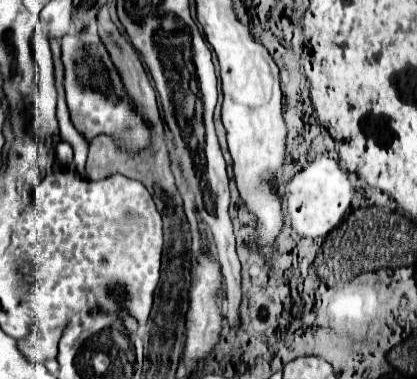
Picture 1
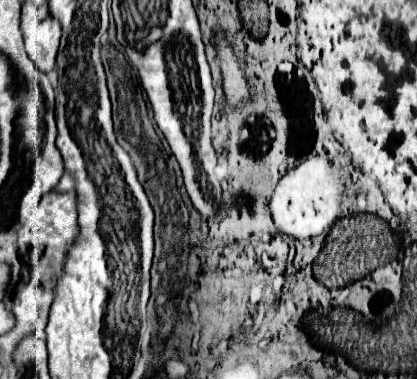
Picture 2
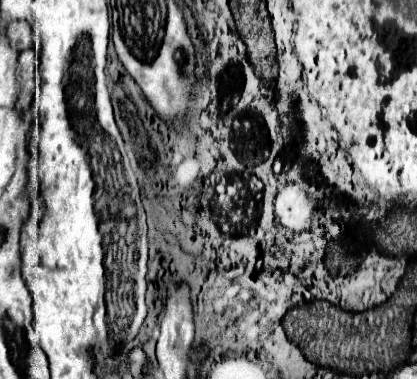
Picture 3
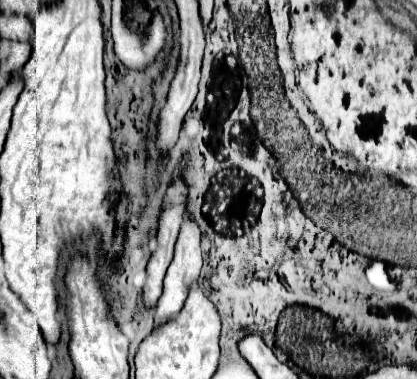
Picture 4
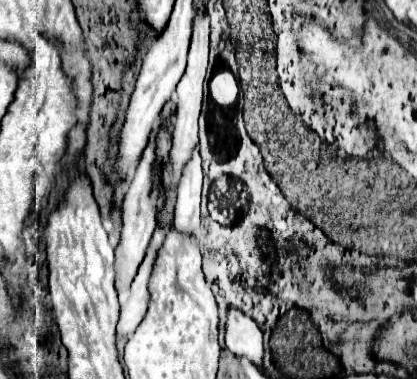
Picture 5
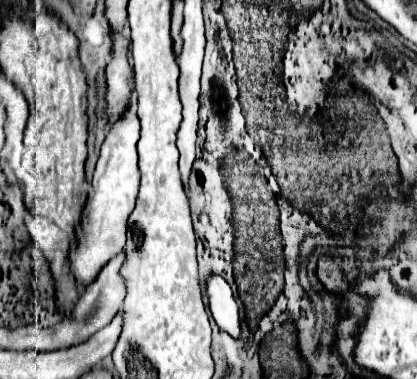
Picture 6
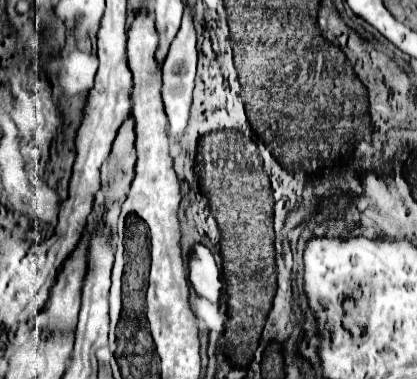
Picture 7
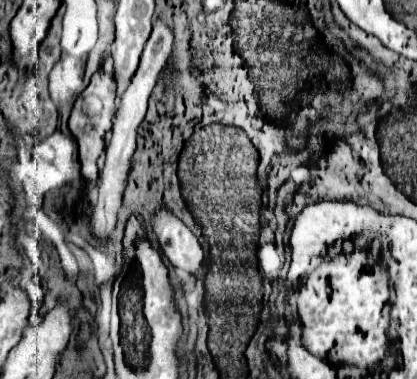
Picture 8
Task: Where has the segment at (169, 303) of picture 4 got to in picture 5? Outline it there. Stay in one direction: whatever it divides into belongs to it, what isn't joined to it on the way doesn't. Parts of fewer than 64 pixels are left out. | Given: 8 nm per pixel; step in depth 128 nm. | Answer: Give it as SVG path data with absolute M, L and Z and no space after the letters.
M196 146L192 150L188 164L184 164L178 188L178 200L174 208L174 226L182 234L200 236L200 190L202 190L202 168Z

